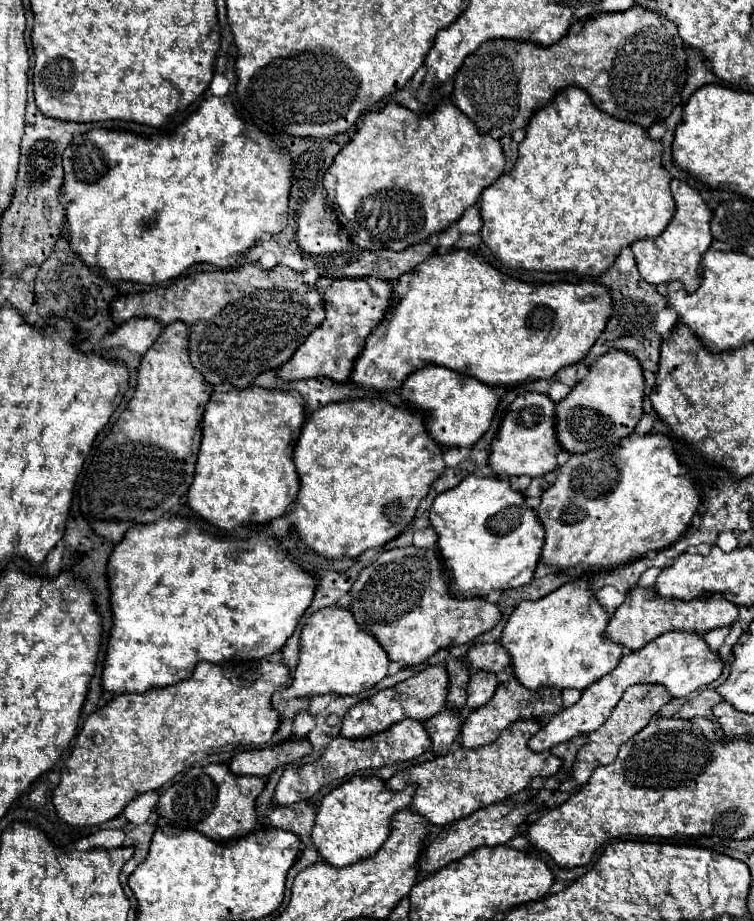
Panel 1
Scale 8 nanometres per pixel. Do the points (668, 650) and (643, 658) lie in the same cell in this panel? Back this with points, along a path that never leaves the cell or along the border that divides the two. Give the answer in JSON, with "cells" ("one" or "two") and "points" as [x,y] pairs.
{"cells":"one","points":[[653,652]]}

